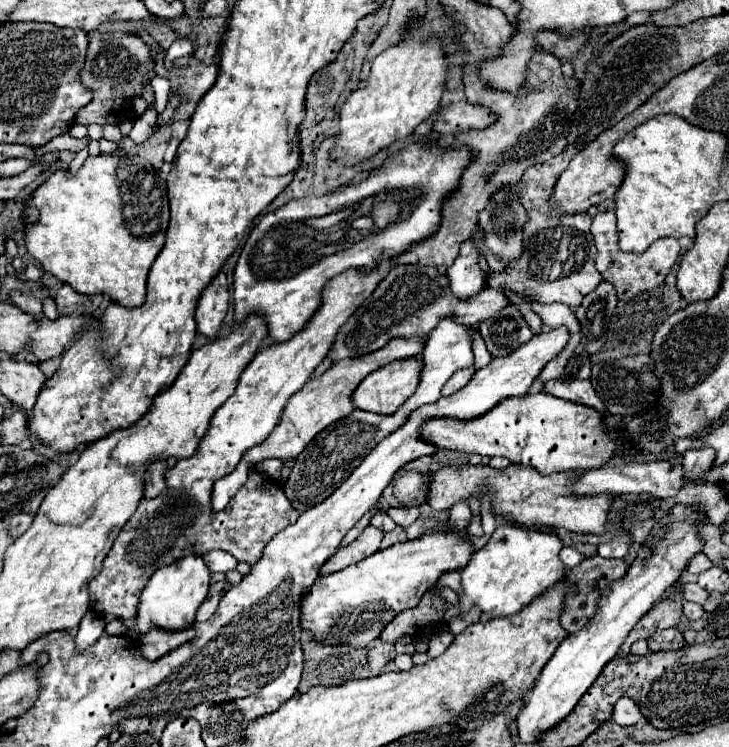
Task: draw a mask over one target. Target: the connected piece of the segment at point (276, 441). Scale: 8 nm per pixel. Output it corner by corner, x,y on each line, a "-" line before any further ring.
411,337
411,339
391,339
383,349
371,353
371,355
363,355
359,359
345,359
345,361
339,361
335,365
331,365
331,369
327,369
319,379
313,379
313,381
307,381
303,385
303,389
299,389
287,403
285,411
283,411
283,417
281,417
281,423
271,431
271,435
257,447
249,449
247,455
241,459
241,463
237,465
237,469
233,473
229,473
227,477
219,479
213,487
213,497
211,497
211,503
213,503
213,509
215,511
221,511
229,499
241,489
241,485
245,483
247,479
247,473
249,473
249,467
251,465
257,465
259,461
267,459
267,457
275,457
275,459
281,459
281,461
287,461
287,459
293,459
297,457
305,445
319,433
323,431
327,425
347,417
353,413
353,403
351,403
351,395
353,391
357,389
357,385
373,371
377,371
379,367
385,367
387,363
391,361
399,361
399,359
411,359
411,357
417,357
423,353
423,347
425,347
425,337

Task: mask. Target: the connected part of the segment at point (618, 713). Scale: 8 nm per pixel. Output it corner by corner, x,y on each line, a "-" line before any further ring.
621,697
617,703
615,703
615,709
613,709
613,721
621,727
631,727
631,725
637,725
637,721
641,719
641,713
639,713
639,707
629,699
629,697

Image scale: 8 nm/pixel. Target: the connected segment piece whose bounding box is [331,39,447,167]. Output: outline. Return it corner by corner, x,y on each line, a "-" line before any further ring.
439,39
427,43
399,43
385,49
371,65
371,73
347,97
339,111
339,135
331,159
339,167
355,167
377,151
411,135
415,127
439,111
445,89
445,57
439,53

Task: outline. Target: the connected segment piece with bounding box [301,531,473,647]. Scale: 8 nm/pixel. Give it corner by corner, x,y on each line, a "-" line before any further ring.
429,533
423,535
415,541
405,541
405,543
395,543
389,549
381,549
377,553
373,553
371,557
353,563
337,573
329,573
329,575
321,575
317,579
317,583
313,583
309,587
307,593
303,593
303,601
301,601
301,629
309,631
311,637
323,645
351,645
351,647
367,647
373,639
379,637
379,633
387,627
387,623
391,623
395,619
395,615
399,615
401,611
413,609
425,591
429,591
431,587
437,585
439,577
447,571
461,571
469,559
471,559
473,551
471,551
471,543
469,543
469,535
465,535
465,539
459,539
455,533

